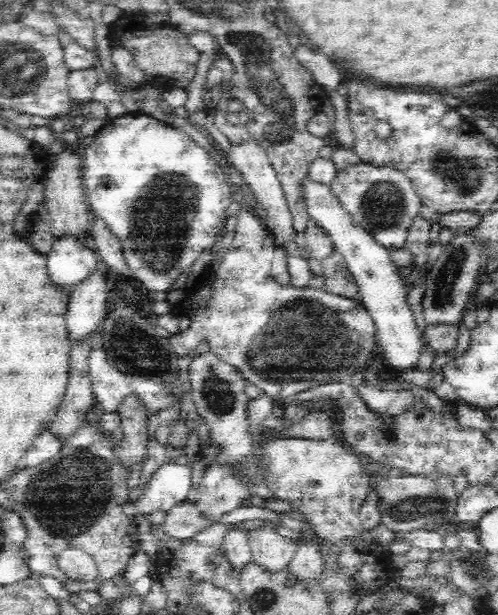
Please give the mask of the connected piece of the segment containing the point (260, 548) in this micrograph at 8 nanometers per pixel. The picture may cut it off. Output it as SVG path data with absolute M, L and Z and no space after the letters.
M270 523L249 531L252 558L265 570L283 570L295 552L295 542L279 535Z

